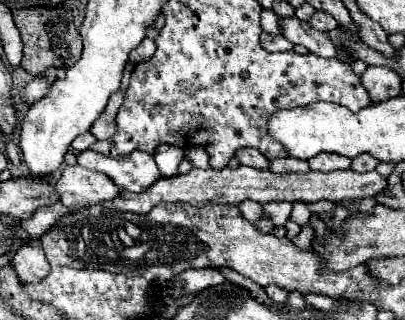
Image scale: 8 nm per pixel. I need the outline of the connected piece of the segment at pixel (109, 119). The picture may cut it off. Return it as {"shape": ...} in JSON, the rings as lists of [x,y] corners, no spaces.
{"shape":[[[121,91],[113,93],[111,99],[109,99],[109,103],[107,103],[107,107],[105,107],[105,111],[93,123],[91,133],[97,139],[109,139],[115,133],[115,115],[117,115],[117,109],[121,107],[121,101],[123,101],[123,93]]]}

